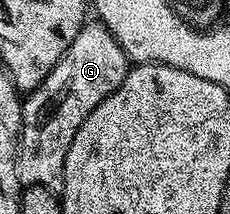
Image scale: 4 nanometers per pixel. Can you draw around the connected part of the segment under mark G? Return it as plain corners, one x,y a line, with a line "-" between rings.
85,22
80,28
78,38
70,46
68,55
58,61
54,70
23,101
20,117
19,147
16,150
17,176
24,188
42,186
57,194
64,191
64,163
70,150
70,142
74,142
74,134
90,118
96,109
122,82
130,71
130,61
114,33
101,22

